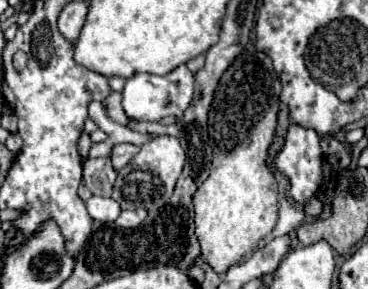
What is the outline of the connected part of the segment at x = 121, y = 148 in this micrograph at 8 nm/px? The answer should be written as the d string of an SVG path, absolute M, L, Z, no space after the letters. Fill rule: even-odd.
M130 143L116 145L114 151L112 151L112 165L114 165L114 169L120 171L132 157L136 157L138 151L140 151L138 145L130 145Z

